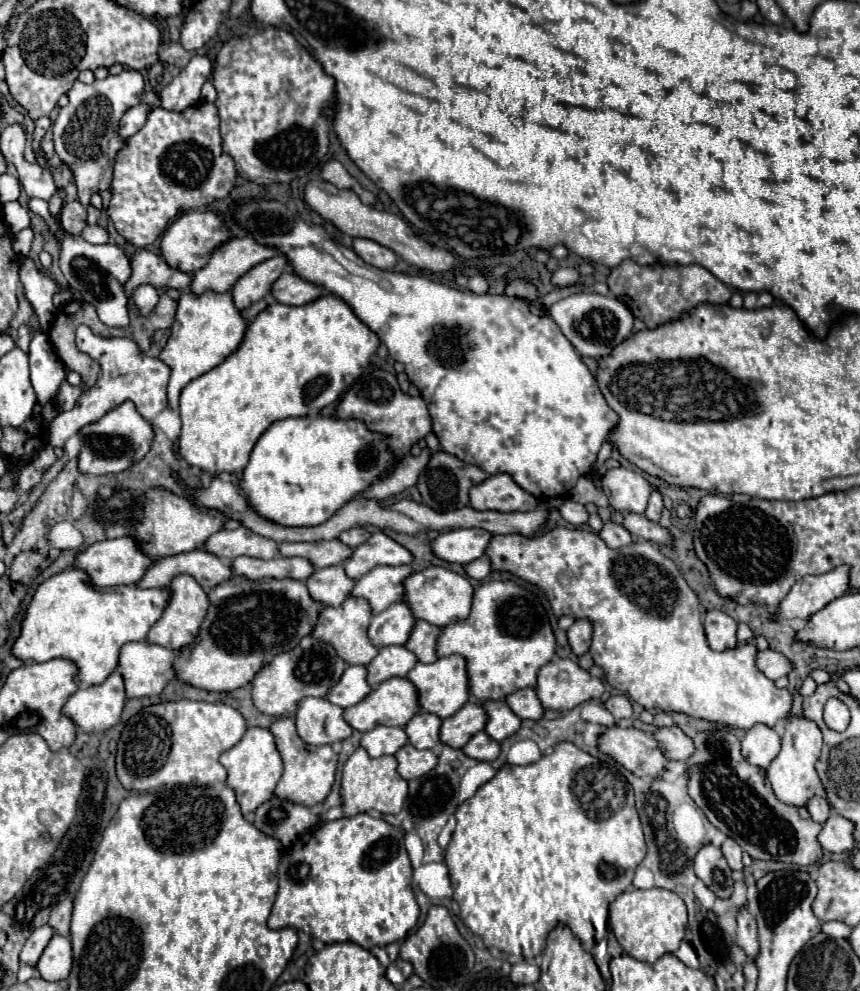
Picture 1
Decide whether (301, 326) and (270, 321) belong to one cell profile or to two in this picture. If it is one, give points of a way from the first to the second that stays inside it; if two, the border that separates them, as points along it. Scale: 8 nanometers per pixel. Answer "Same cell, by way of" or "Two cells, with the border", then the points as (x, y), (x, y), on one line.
Same cell, by way of (284, 328)

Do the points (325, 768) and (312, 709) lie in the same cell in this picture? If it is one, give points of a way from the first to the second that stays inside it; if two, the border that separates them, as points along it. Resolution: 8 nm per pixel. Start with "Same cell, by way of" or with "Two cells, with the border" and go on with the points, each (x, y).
Two cells, with the border (294, 715), (297, 732), (306, 743), (315, 746), (334, 746)

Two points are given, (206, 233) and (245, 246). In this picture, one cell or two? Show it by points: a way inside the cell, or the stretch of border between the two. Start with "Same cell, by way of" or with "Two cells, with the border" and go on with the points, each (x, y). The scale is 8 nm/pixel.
Two cells, with the border (192, 274), (203, 269), (208, 264), (208, 261), (211, 261), (212, 253), (215, 253), (215, 250), (220, 248), (220, 245), (227, 243), (231, 238)

